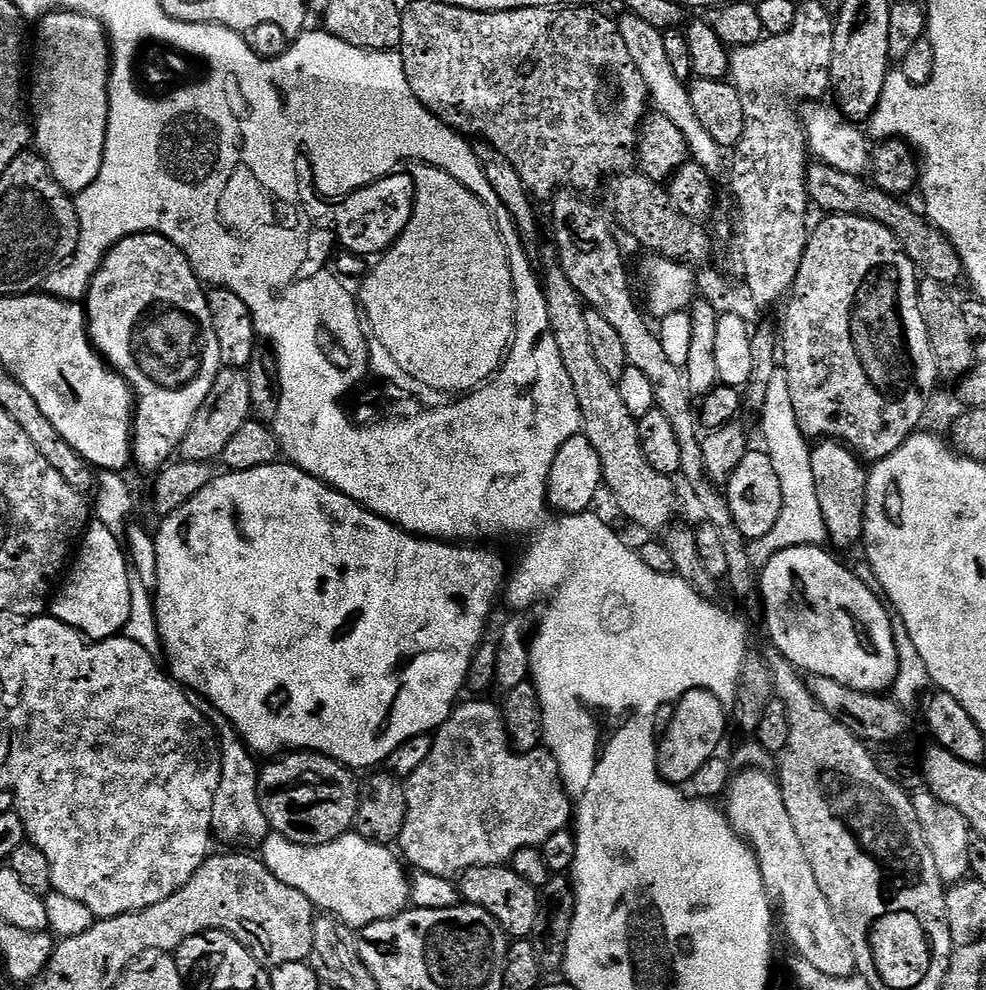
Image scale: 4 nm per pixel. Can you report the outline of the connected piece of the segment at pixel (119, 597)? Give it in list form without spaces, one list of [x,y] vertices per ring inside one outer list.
[[[89,523],[75,549],[74,559],[50,601],[50,614],[90,640],[121,635],[132,616],[132,584],[134,588],[134,576],[121,537],[104,524]]]

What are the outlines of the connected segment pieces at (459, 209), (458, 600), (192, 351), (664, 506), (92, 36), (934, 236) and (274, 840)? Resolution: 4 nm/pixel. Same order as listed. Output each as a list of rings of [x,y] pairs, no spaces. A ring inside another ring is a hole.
[[[416,162],[411,165],[410,171],[414,174],[415,200],[420,204],[420,208],[416,208],[416,220],[412,220],[408,236],[400,240],[400,248],[396,248],[396,252],[392,252],[392,256],[388,256],[384,264],[380,264],[380,272],[376,272],[372,280],[368,280],[368,288],[364,288],[364,304],[368,304],[370,318],[376,325],[374,330],[380,333],[381,340],[384,340],[392,350],[388,352],[388,356],[392,356],[392,386],[404,392],[414,392],[412,398],[438,402],[438,407],[441,408],[452,404],[454,399],[452,394],[471,394],[480,385],[487,384],[500,371],[500,366],[504,363],[509,348],[512,347],[512,337],[516,334],[516,292],[512,289],[512,271],[508,265],[504,243],[496,228],[496,221],[488,213],[487,206],[474,193],[466,190],[466,186],[450,178],[450,174],[446,174],[440,168]]]
[[[277,462],[270,466],[258,466],[254,470],[242,470],[241,472],[225,471],[223,475],[213,475],[212,481],[206,486],[202,486],[202,490],[198,490],[198,494],[194,494],[194,498],[190,498],[190,502],[186,502],[186,506],[174,510],[174,514],[163,517],[159,521],[160,529],[155,529],[154,532],[156,553],[158,554],[158,578],[154,589],[154,595],[156,595],[156,628],[160,631],[161,642],[164,643],[165,657],[163,656],[163,659],[166,661],[166,668],[172,679],[187,689],[189,693],[196,693],[203,701],[208,701],[216,707],[233,723],[251,751],[260,756],[261,754],[264,755],[264,758],[275,757],[285,750],[303,750],[320,752],[323,756],[338,761],[345,768],[361,770],[360,768],[373,767],[372,769],[375,769],[377,766],[388,762],[391,755],[406,741],[414,739],[415,736],[435,733],[436,729],[441,728],[448,721],[453,708],[461,699],[460,691],[462,693],[465,691],[470,662],[485,639],[484,627],[487,626],[488,619],[492,616],[492,607],[495,606],[500,592],[502,596],[502,589],[506,584],[503,558],[498,553],[491,552],[488,549],[491,547],[488,546],[469,546],[464,542],[445,542],[429,540],[423,536],[413,536],[411,532],[405,532],[397,524],[392,524],[388,520],[376,516],[370,510],[366,510],[360,504],[346,498],[346,494],[342,494],[336,488],[331,488],[330,485],[322,483],[318,478],[306,474],[291,462]]]
[[[139,232],[118,241],[104,256],[104,261],[94,274],[92,284],[88,288],[86,297],[86,319],[88,321],[88,337],[96,351],[104,357],[108,367],[113,368],[119,376],[132,387],[134,397],[134,419],[132,421],[132,459],[135,467],[142,471],[155,474],[169,463],[179,453],[182,438],[186,438],[186,430],[190,430],[190,422],[194,422],[194,414],[206,402],[206,394],[210,394],[210,386],[214,386],[214,378],[222,367],[218,354],[218,334],[214,334],[214,322],[210,318],[208,292],[205,285],[196,276],[196,271],[190,266],[186,254],[174,246],[174,242],[157,232]]]
[[[553,266],[548,273],[543,273],[542,283],[550,314],[550,330],[554,334],[554,342],[558,342],[562,366],[566,366],[566,374],[570,374],[574,394],[578,398],[582,434],[590,442],[590,446],[598,450],[598,462],[602,462],[603,487],[612,491],[621,514],[630,523],[645,528],[648,534],[663,533],[677,519],[673,477],[658,474],[658,470],[654,470],[654,466],[646,462],[646,454],[642,454],[642,442],[638,438],[637,417],[626,410],[619,383],[612,380],[610,374],[602,371],[602,365],[594,355],[594,345],[590,343],[586,323],[589,309],[578,290],[574,290],[570,278],[566,278],[559,266]]]
[[[49,12],[40,17],[35,28],[36,85],[30,88],[30,104],[34,109],[34,148],[44,157],[58,183],[70,194],[79,194],[98,178],[102,170],[108,129],[108,82],[112,75],[110,41],[103,24],[85,12]]]
[[[812,162],[808,165],[808,176],[806,177],[806,186],[808,187],[808,199],[813,205],[816,204],[821,208],[821,213],[835,214],[837,216],[861,216],[867,220],[878,222],[882,226],[886,226],[886,230],[890,230],[890,234],[894,234],[894,238],[898,238],[898,242],[906,250],[906,254],[915,262],[917,269],[927,279],[938,282],[945,286],[952,286],[956,279],[964,276],[964,267],[960,261],[958,250],[946,238],[944,232],[939,232],[937,228],[928,220],[927,216],[916,212],[912,208],[904,205],[905,201],[899,196],[891,196],[877,188],[875,184],[867,179],[855,176],[849,172],[839,172],[837,168],[831,168],[829,164]]]
[[[272,834],[263,842],[262,849],[264,864],[278,882],[286,882],[286,886],[302,890],[302,894],[306,894],[321,913],[353,930],[379,920],[389,920],[409,907],[410,880],[404,877],[405,865],[391,847],[375,844],[355,834],[340,836],[322,846],[302,846],[284,836]]]

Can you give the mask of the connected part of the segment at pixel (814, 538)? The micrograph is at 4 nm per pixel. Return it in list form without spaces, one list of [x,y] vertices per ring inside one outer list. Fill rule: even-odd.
[[[782,366],[777,367],[774,378],[770,378],[770,386],[766,390],[766,403],[758,414],[758,420],[764,436],[763,447],[768,453],[770,462],[774,462],[778,482],[784,491],[782,514],[778,514],[774,530],[770,530],[770,534],[766,534],[760,540],[751,541],[748,546],[752,563],[763,566],[766,562],[770,562],[770,558],[774,558],[776,552],[787,548],[801,548],[807,544],[816,546],[827,541],[828,531],[826,518],[822,518],[822,505],[818,503],[818,490],[814,486],[814,469],[810,467],[812,448],[808,437],[802,434],[798,426],[794,402],[790,398],[790,382]]]

